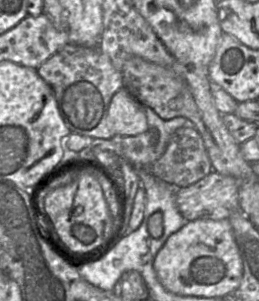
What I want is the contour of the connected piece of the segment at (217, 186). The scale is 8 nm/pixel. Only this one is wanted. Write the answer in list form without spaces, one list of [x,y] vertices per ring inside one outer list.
[[[211,171],[196,183],[177,189],[176,204],[186,221],[228,219],[234,212],[239,211],[238,181],[234,177]]]

